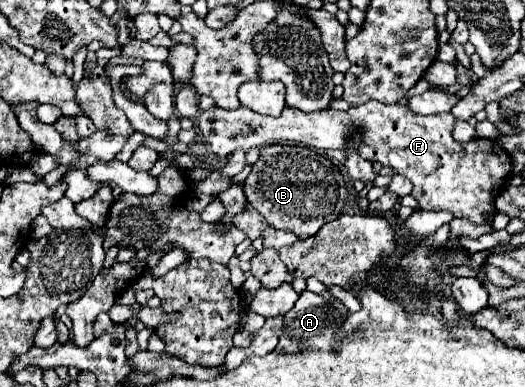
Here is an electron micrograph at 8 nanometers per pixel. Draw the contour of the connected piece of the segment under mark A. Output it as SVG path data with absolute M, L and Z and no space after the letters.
M303 291L291 311L283 315L283 335L279 337L277 349L279 353L299 353L305 349L321 349L321 351L335 351L335 347L341 343L341 325L345 323L345 313L341 313L337 307L331 307L323 295Z

